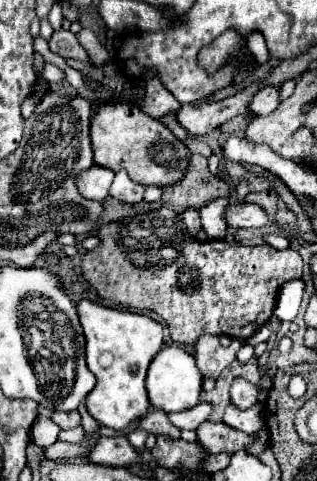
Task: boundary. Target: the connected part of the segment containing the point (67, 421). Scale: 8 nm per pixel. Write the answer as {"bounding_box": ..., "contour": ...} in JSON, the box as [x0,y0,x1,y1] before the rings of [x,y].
{"bounding_box":[52,410,80,428],"contour":[[[72,410],[72,412],[54,412],[52,420],[60,428],[74,428],[74,426],[80,424],[80,414],[78,414],[78,410]]]}

